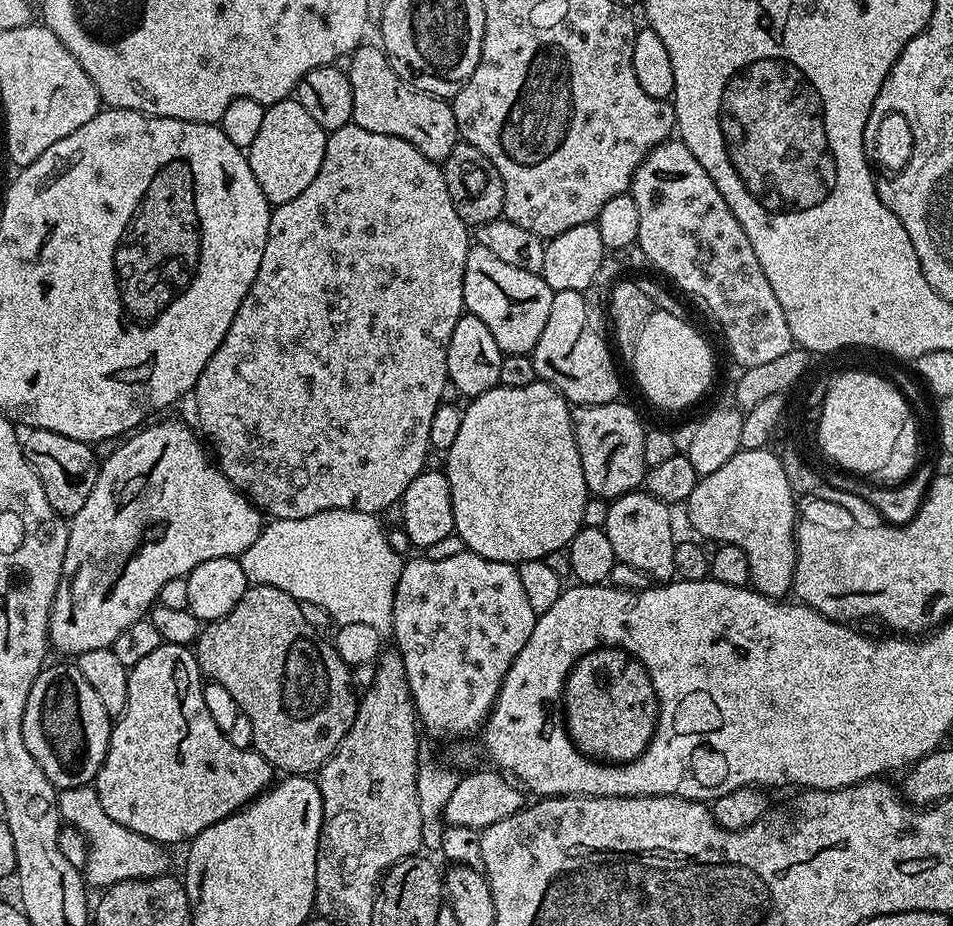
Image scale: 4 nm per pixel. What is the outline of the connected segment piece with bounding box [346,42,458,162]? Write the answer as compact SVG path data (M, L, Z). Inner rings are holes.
M361 43L346 64L350 90L354 94L352 123L362 126L362 130L374 130L374 134L402 138L410 142L410 146L422 150L426 158L444 161L458 142L451 103L429 92L420 92L413 84L408 84L392 69L383 47L368 43Z

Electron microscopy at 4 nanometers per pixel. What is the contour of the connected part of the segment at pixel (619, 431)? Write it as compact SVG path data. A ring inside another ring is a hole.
M586 404L572 408L572 429L576 435L582 474L593 497L609 502L627 492L635 492L644 483L646 465L642 458L642 442L646 424L628 404Z

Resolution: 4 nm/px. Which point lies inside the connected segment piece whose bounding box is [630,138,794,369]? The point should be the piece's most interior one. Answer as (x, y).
(687, 232)

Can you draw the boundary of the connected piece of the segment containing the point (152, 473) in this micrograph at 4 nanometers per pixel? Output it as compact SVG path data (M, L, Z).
M164 420L161 424L151 424L133 431L127 439L120 442L125 442L125 444L117 443L115 445L117 448L113 450L112 457L101 463L98 482L94 482L94 490L90 490L90 498L86 498L82 510L78 510L70 517L66 558L62 562L60 585L52 603L52 613L48 623L49 645L55 651L57 648L58 651L65 652L68 655L65 657L75 658L81 656L86 650L111 648L113 642L118 638L118 634L122 634L122 630L126 630L126 626L134 626L134 622L145 619L149 609L159 601L160 591L162 586L166 586L166 582L170 582L174 578L187 577L188 573L194 570L194 566L198 566L202 562L210 562L210 558L226 558L227 556L239 558L247 548L254 546L254 538L258 538L260 533L262 527L260 509L222 475L219 467L214 463L213 457L209 453L208 456L204 453L205 445L202 443L201 437L195 431L192 433L186 425L179 424L176 420Z

